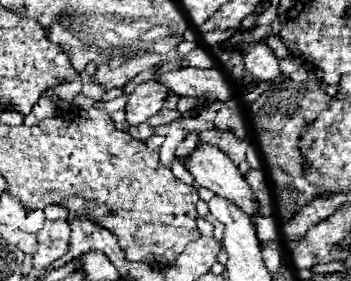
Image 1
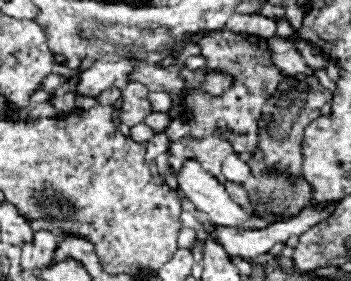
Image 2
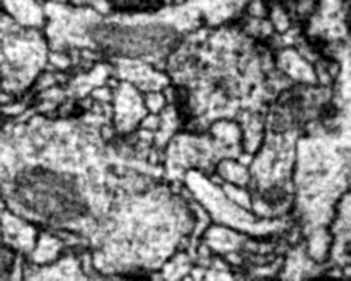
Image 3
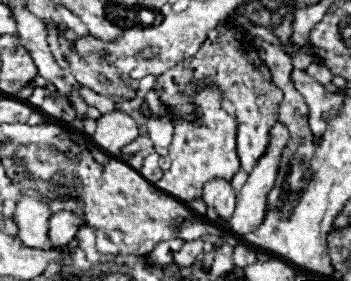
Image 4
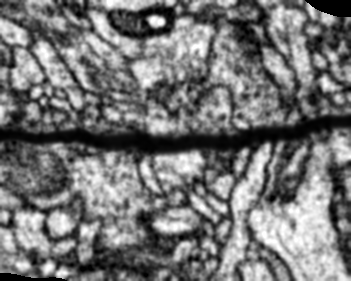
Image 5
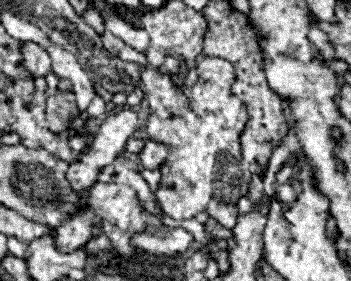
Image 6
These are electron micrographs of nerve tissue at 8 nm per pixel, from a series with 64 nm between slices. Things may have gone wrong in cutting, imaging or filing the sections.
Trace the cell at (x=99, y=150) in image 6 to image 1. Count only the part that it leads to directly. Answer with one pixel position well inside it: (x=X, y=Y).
(x=148, y=99)

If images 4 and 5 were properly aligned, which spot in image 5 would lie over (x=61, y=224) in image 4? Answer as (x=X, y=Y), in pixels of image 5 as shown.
(x=54, y=224)

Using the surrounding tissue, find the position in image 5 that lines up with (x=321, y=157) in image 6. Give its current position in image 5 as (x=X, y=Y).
(x=324, y=143)

